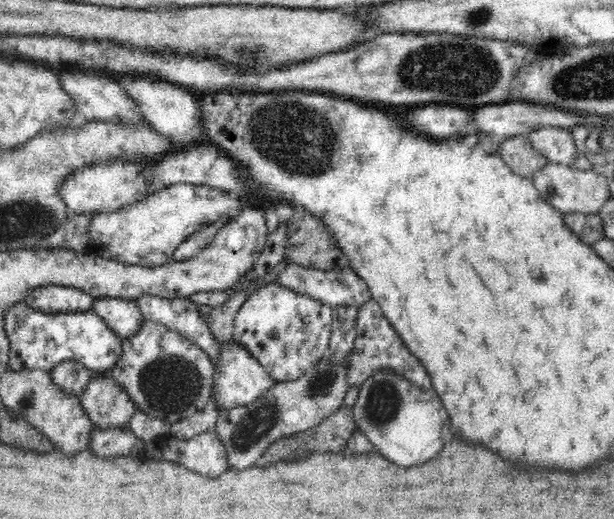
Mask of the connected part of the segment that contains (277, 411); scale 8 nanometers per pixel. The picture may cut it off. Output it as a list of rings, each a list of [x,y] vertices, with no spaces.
[[[323,357],[300,379],[275,382],[274,387],[260,395],[254,403],[229,410],[222,409],[215,432],[224,444],[230,467],[238,471],[252,467],[274,441],[317,426],[344,405],[344,396],[349,388],[348,364],[348,358],[342,359],[342,363],[338,365],[331,365],[327,358]]]

